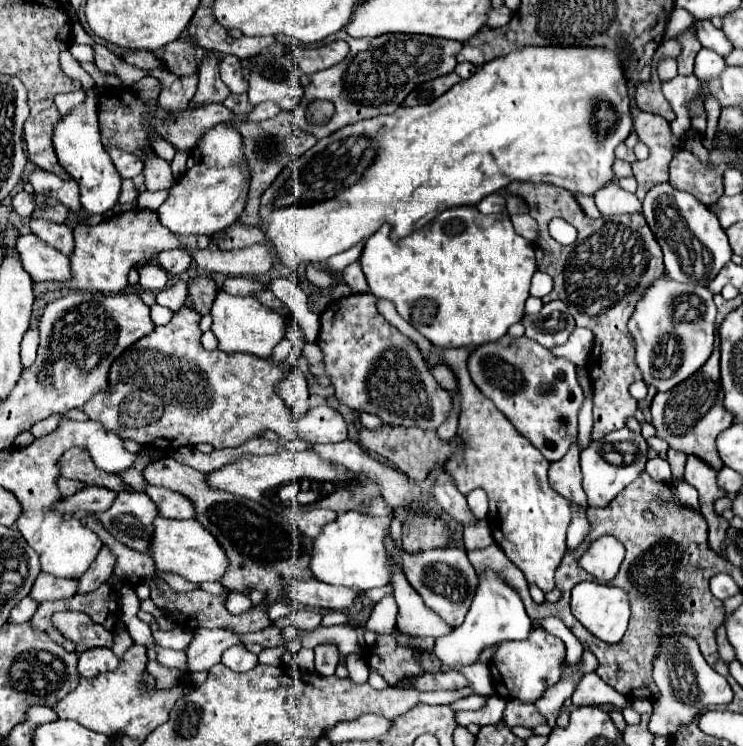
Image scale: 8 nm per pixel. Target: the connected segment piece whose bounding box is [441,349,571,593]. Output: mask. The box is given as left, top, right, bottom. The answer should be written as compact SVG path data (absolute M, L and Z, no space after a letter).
M459 349L459 351L443 351L441 359L455 371L459 379L459 393L461 393L461 417L459 417L459 431L457 435L465 441L465 449L459 451L455 457L451 457L445 463L445 473L453 479L455 487L467 495L473 489L485 489L489 495L489 527L493 531L493 539L505 555L523 571L525 579L529 583L535 583L543 593L555 589L555 569L561 565L561 559L567 551L565 547L565 535L567 527L571 523L571 509L569 501L561 497L557 491L551 489L547 481L547 469L549 461L511 425L511 421L473 385L469 373L467 373L467 359L471 355L471 349Z

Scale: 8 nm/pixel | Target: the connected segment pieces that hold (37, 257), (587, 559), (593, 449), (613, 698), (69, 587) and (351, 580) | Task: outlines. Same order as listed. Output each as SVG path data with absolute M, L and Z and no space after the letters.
M21 235L17 243L25 271L33 281L63 281L71 279L71 263L61 251L43 243L37 235Z
M604 535L590 545L579 564L599 581L611 581L617 575L623 557L623 545L615 537Z
M623 427L605 435L599 441L591 441L591 445L581 453L581 471L583 471L583 491L589 497L589 505L605 507L609 505L619 491L623 491L629 483L635 481L639 471L645 469L647 463L647 443L643 435L633 433L631 429Z
M595 671L587 673L581 683L577 685L573 697L571 697L573 705L605 705L611 703L617 709L623 709L629 705L627 697L623 697L621 693L617 693L613 687L609 687Z
M41 573L31 589L31 599L37 603L41 601L57 601L57 599L69 599L77 595L79 579L63 579L63 577L53 577Z
M361 511L341 513L333 523L323 527L321 535L313 541L311 571L315 573L315 577L331 585L359 587L359 591L391 583L391 565L387 563L385 549L385 539L389 535L391 521L393 513L387 517L375 517Z

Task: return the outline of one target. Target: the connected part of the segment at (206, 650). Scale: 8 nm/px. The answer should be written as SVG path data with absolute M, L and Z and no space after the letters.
M231 627L221 629L199 629L191 645L187 647L189 671L209 671L221 661L225 649L239 645L241 637Z

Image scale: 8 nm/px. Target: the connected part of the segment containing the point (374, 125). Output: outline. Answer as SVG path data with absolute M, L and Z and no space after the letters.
M523 47L519 51L513 51L511 55L503 59L495 59L485 63L481 69L475 71L473 77L457 83L435 99L433 103L427 105L417 105L417 107L399 107L391 115L379 115L373 119L357 121L347 127L341 127L339 131L331 133L329 137L317 141L309 151L305 151L301 157L291 161L267 187L261 195L261 205L259 205L259 217L263 223L263 231L271 243L273 253L279 257L279 261L287 267L297 269L299 265L305 263L323 263L335 253L347 251L355 247L357 243L365 241L371 237L383 223L389 223L393 227L391 239L403 239L411 235L413 231L421 229L429 221L435 219L437 213L449 209L449 207L459 207L459 205L477 205L483 197L507 187L511 181L531 181L531 183L551 183L557 187L563 187L567 191L581 193L581 195L595 195L597 189L605 187L609 181L617 181L613 173L613 161L615 161L615 147L627 139L627 135L633 129L633 119L629 111L629 97L627 97L627 83L623 75L623 67L619 67L619 55L611 55L611 51L603 49L591 49L591 47Z

